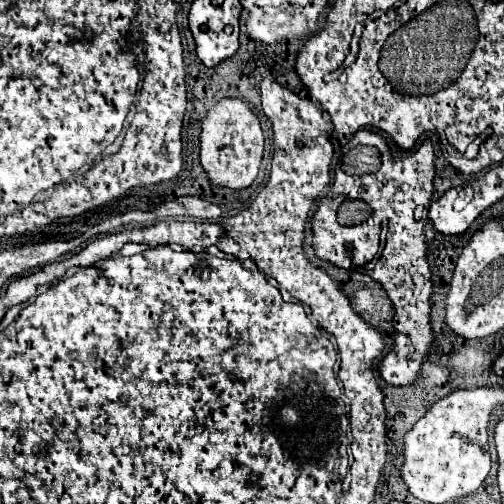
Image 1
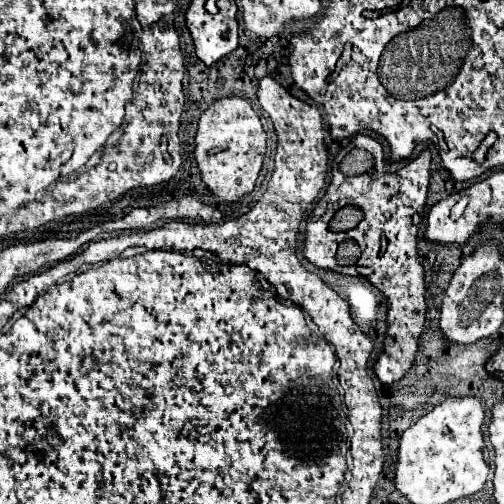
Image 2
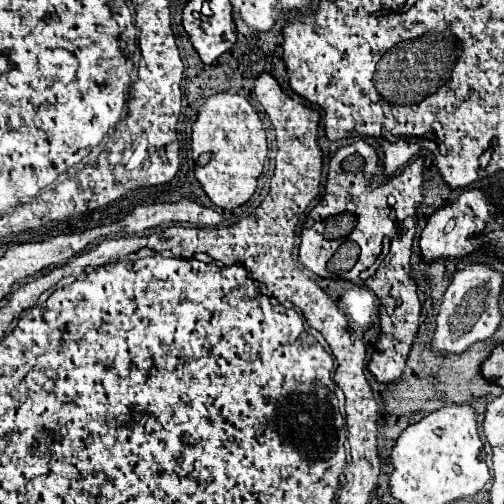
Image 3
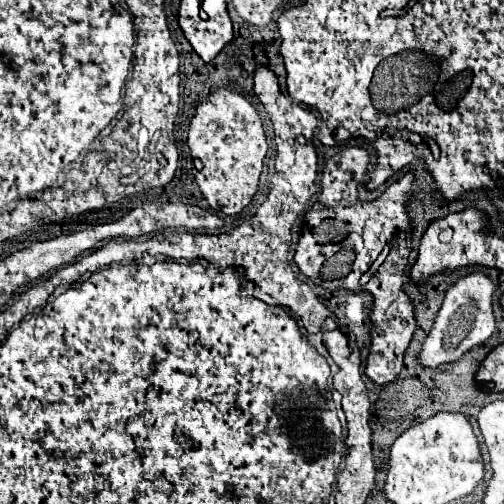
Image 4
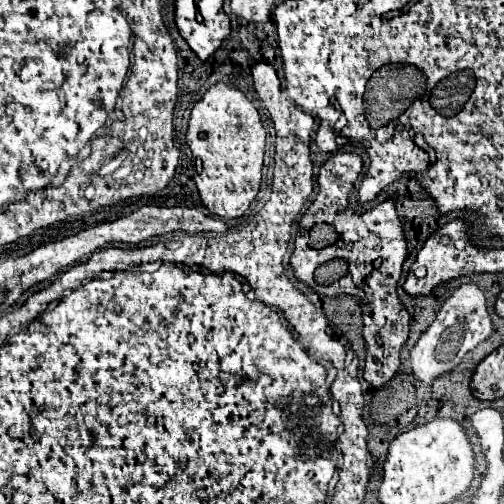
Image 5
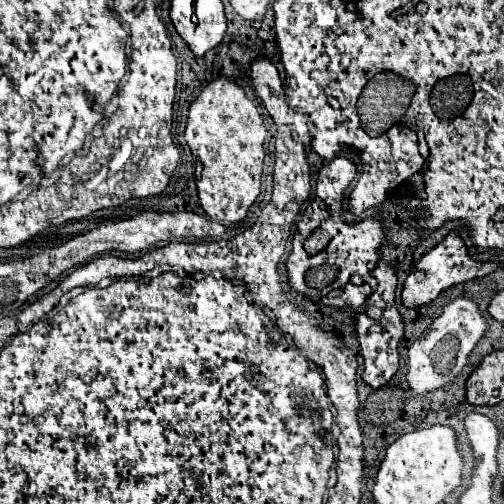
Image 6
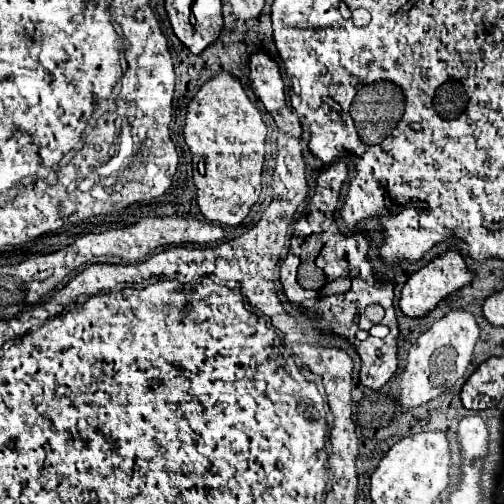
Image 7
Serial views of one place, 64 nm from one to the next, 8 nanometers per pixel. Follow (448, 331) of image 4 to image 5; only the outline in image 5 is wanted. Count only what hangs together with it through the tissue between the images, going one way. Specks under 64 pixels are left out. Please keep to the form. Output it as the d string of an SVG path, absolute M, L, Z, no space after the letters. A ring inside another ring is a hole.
M462 284L454 294L444 302L440 312L436 314L436 320L426 330L426 334L420 336L416 346L410 350L410 362L412 362L412 374L422 382L430 384L432 380L450 374L464 358L466 352L476 348L482 340L486 340L492 332L490 314L486 310L486 298L484 290L472 284Z

